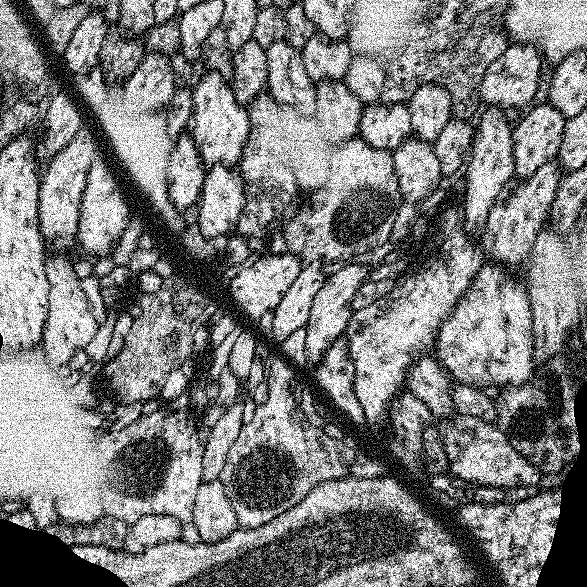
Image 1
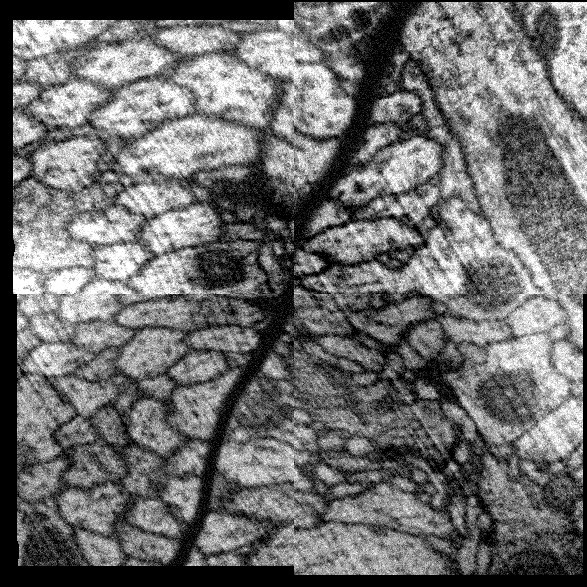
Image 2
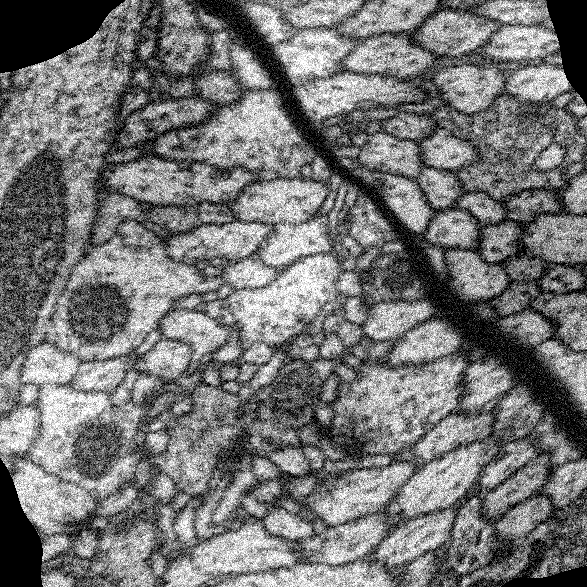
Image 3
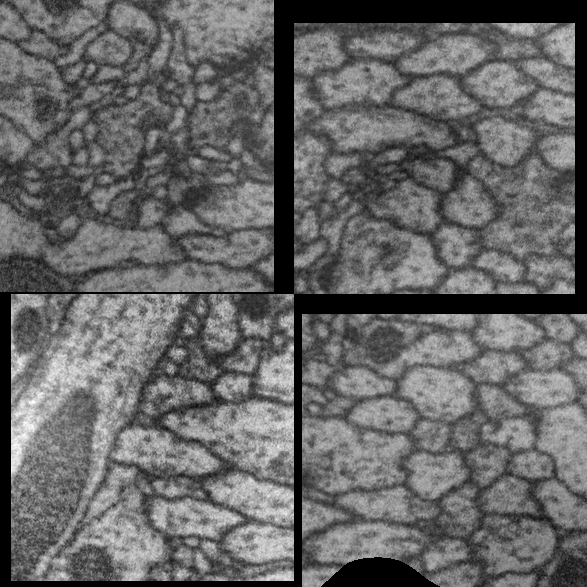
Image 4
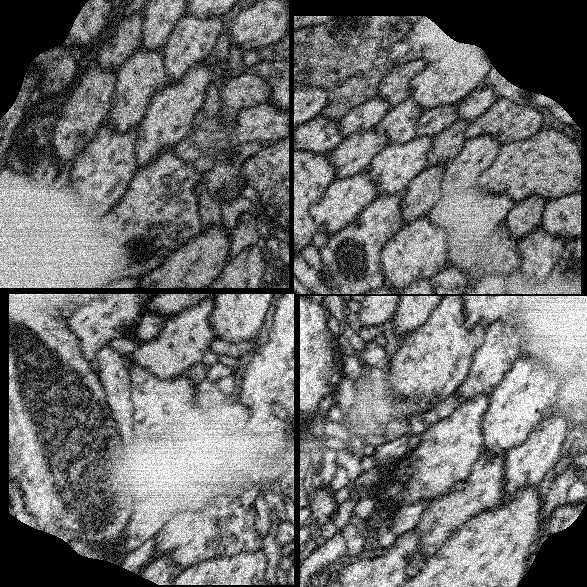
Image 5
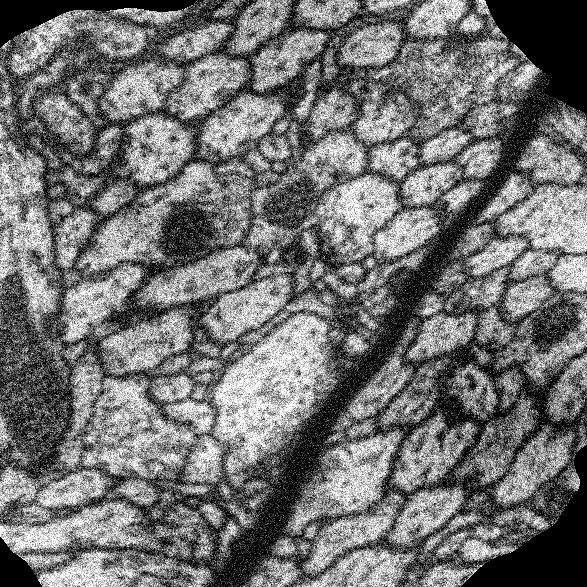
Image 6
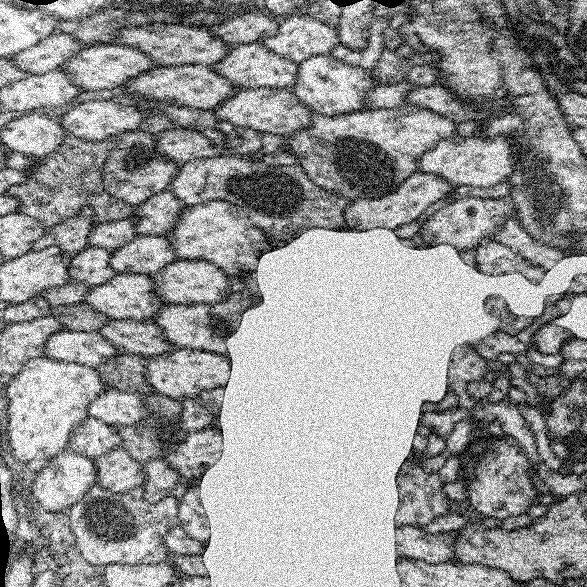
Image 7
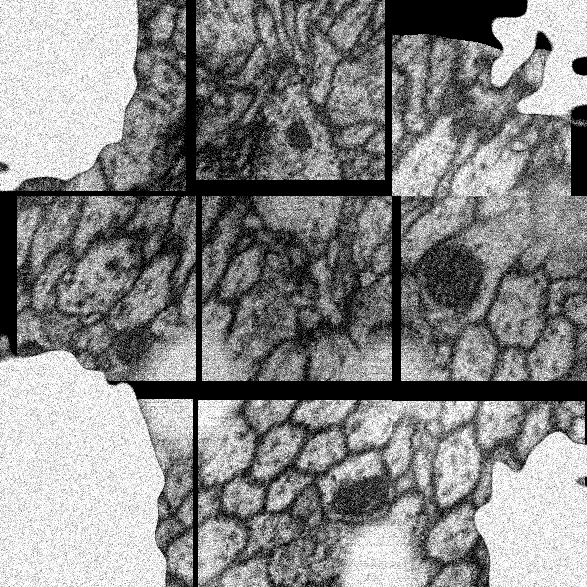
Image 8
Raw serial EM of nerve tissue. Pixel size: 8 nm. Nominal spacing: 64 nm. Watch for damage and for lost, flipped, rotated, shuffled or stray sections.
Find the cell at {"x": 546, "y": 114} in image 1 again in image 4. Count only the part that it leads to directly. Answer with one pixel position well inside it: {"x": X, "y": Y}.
{"x": 441, "y": 97}

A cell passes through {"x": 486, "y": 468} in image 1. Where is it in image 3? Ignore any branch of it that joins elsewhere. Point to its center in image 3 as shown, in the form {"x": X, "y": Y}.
{"x": 184, "y": 47}

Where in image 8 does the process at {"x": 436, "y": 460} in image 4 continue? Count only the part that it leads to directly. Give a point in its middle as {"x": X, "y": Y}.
{"x": 150, "y": 293}

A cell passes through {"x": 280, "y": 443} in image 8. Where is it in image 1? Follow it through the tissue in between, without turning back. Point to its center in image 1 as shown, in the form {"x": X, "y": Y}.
{"x": 338, "y": 117}

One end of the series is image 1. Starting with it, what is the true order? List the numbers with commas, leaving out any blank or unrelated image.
1, 2, 3, 4, 5, 6, 7, 8

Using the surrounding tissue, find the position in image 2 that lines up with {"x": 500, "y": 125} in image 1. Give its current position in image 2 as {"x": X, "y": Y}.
{"x": 118, "y": 157}

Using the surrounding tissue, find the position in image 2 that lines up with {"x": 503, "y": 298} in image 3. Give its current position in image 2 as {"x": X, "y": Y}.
{"x": 72, "y": 322}

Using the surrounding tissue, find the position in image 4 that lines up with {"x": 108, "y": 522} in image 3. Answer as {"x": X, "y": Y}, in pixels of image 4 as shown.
{"x": 43, "y": 177}

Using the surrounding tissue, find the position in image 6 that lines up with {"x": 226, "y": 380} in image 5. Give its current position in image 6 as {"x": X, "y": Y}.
{"x": 207, "y": 374}

